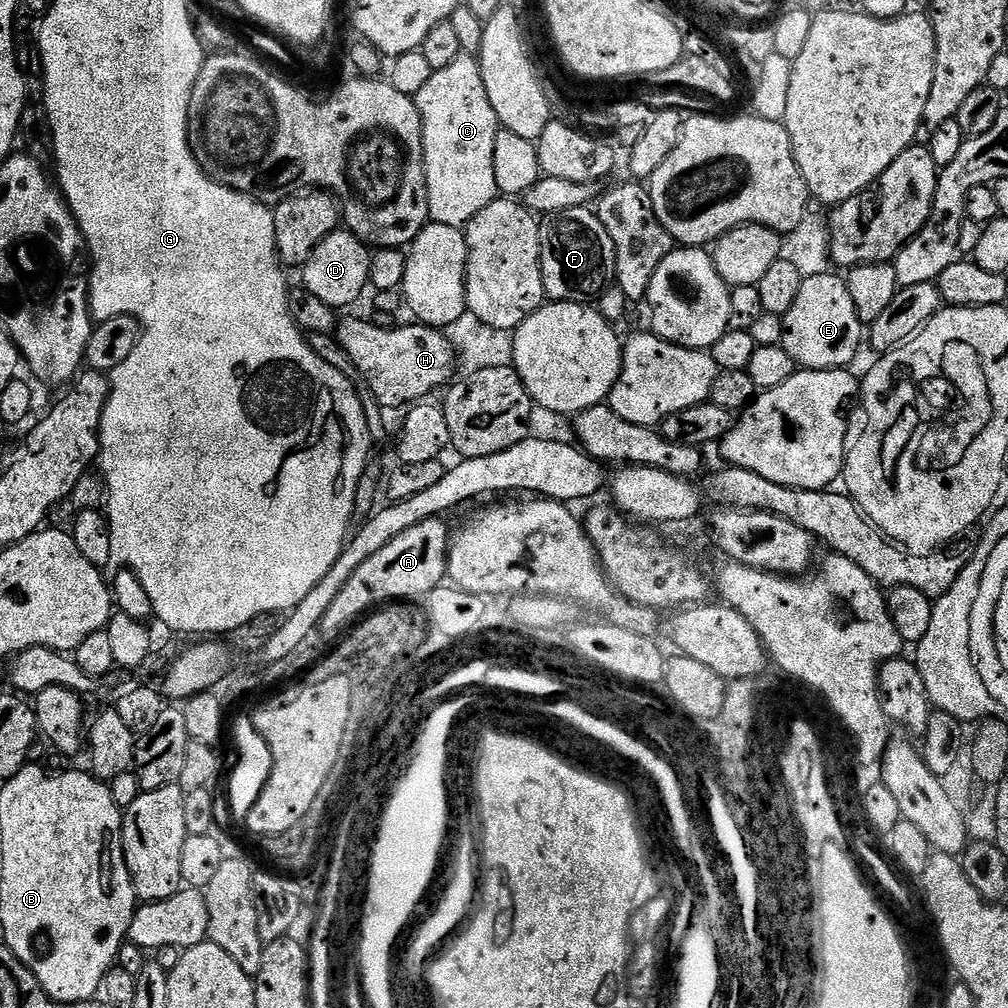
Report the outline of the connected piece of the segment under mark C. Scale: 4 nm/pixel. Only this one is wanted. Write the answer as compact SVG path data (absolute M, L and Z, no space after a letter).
M461 53L445 69L433 72L429 82L422 86L414 99L423 118L429 219L435 224L463 229L498 196L494 177L494 143L500 127L494 108L490 106L490 98L487 97L479 61L471 53Z

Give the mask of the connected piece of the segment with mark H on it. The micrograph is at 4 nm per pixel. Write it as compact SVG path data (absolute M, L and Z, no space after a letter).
M341 319L336 325L334 335L342 350L350 354L356 376L374 393L376 401L385 410L403 409L431 397L428 395L435 388L443 389L453 379L452 367L454 370L458 364L456 351L441 329L411 323L405 328L381 328L373 321L371 324L368 320Z

